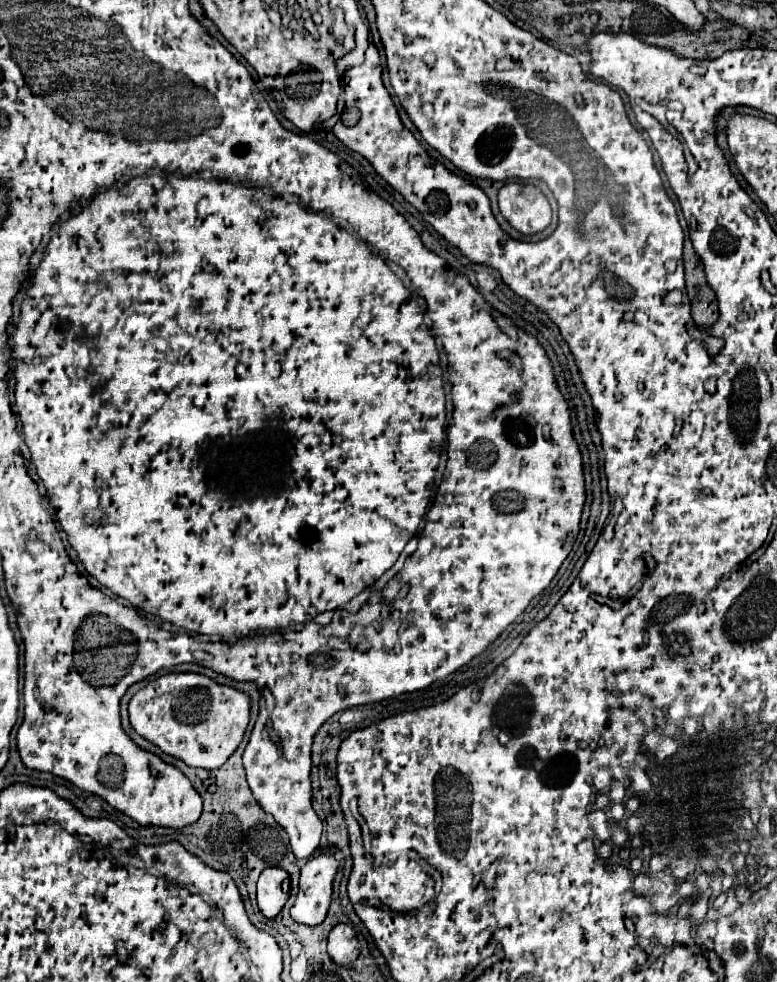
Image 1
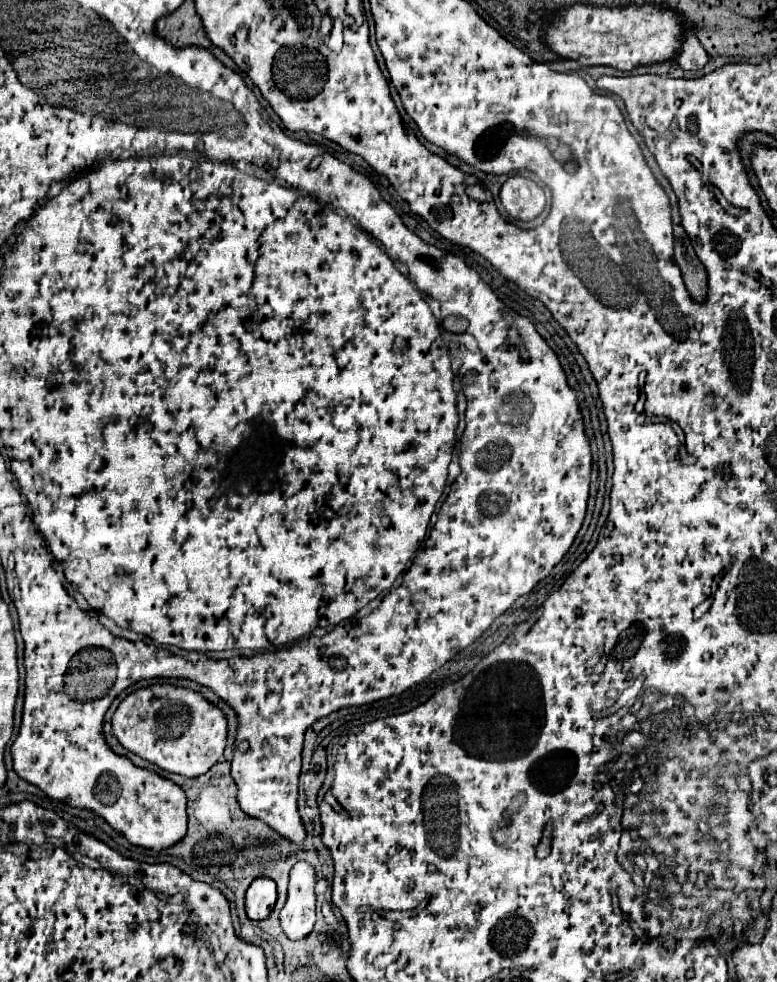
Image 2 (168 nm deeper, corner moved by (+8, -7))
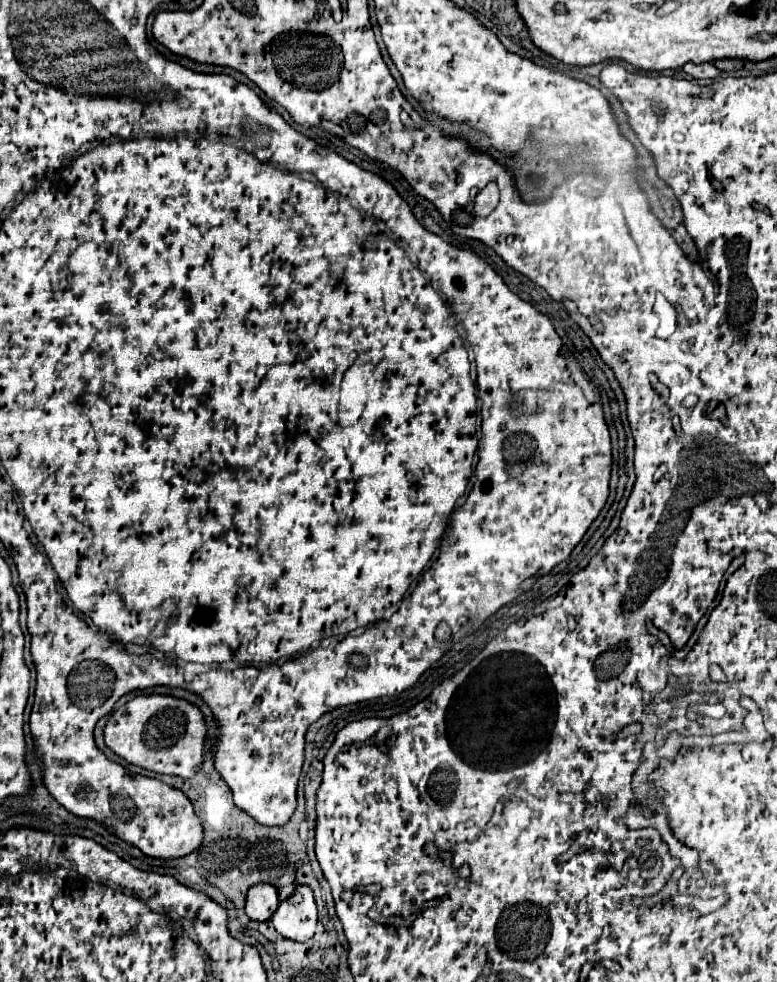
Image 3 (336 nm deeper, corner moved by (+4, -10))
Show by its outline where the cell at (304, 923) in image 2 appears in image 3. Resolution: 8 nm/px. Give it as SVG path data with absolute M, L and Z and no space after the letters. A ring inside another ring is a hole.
M298 886L288 900L280 902L272 924L284 938L308 942L316 930L316 902L310 886Z

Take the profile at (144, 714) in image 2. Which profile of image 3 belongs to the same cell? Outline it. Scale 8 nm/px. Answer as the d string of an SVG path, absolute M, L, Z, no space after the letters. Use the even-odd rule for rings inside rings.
M142 694L110 716L104 728L104 740L110 750L130 764L156 774L192 778L200 770L206 750L206 718L202 710L188 700L164 694Z

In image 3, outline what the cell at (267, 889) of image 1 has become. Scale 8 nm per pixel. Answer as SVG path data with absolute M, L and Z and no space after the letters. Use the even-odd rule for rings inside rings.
M256 884L246 896L246 916L250 920L266 922L278 908L278 892L272 884Z

